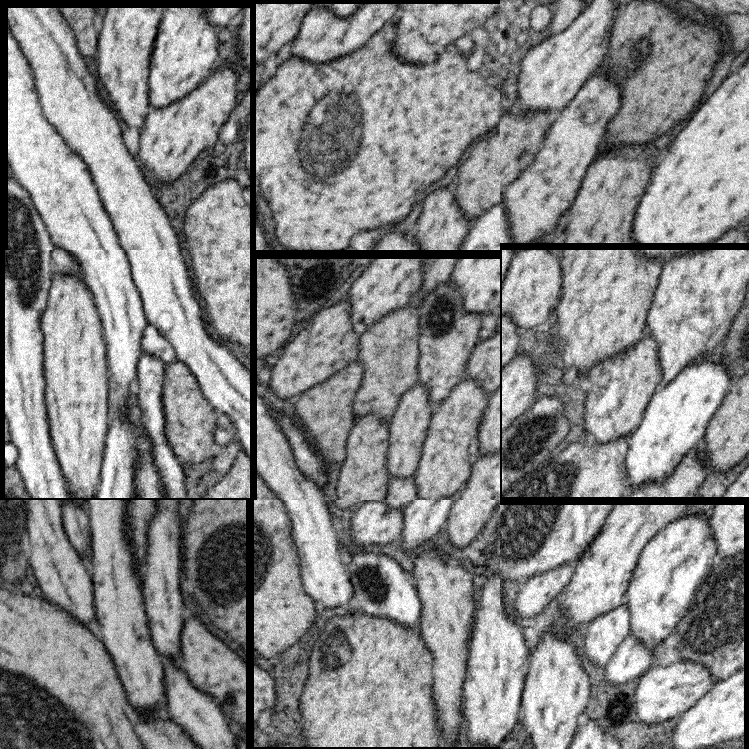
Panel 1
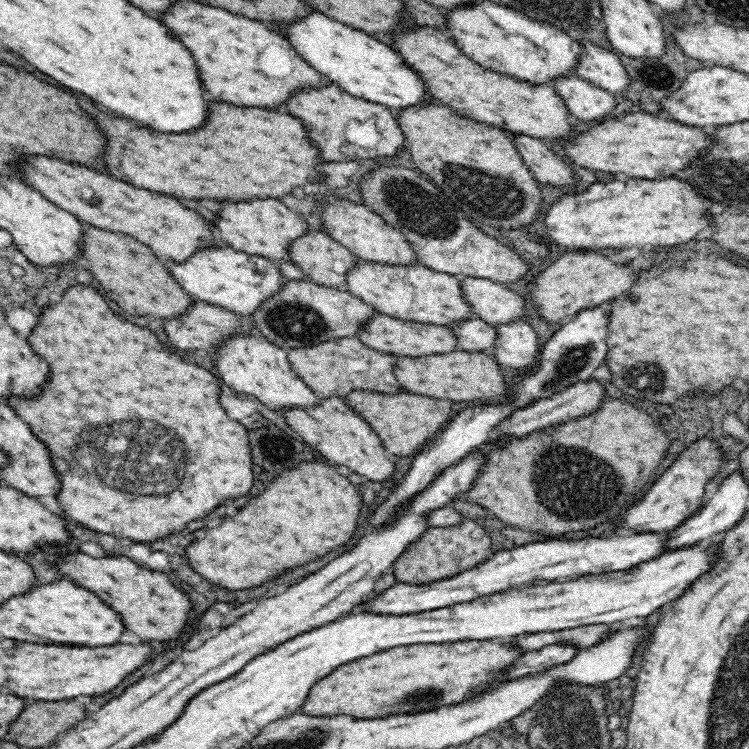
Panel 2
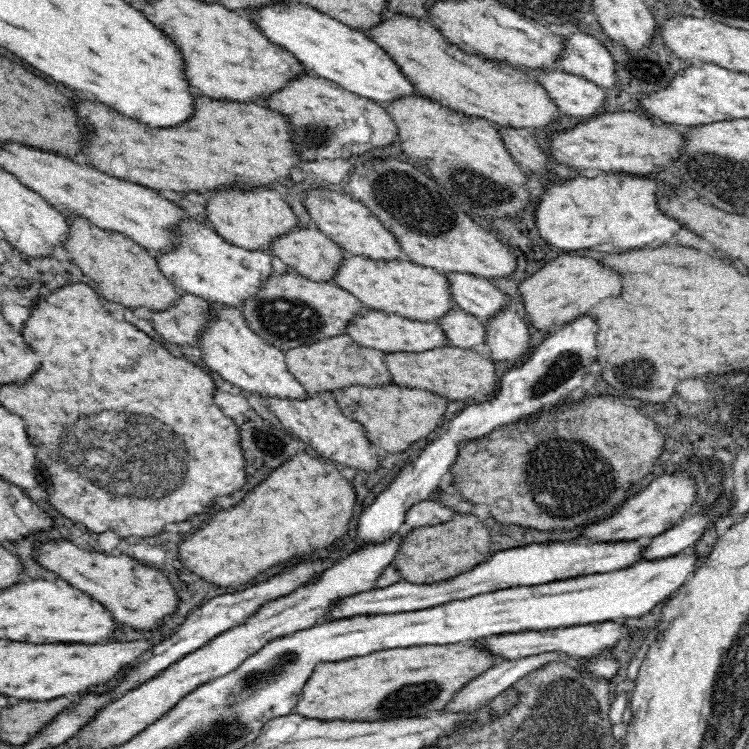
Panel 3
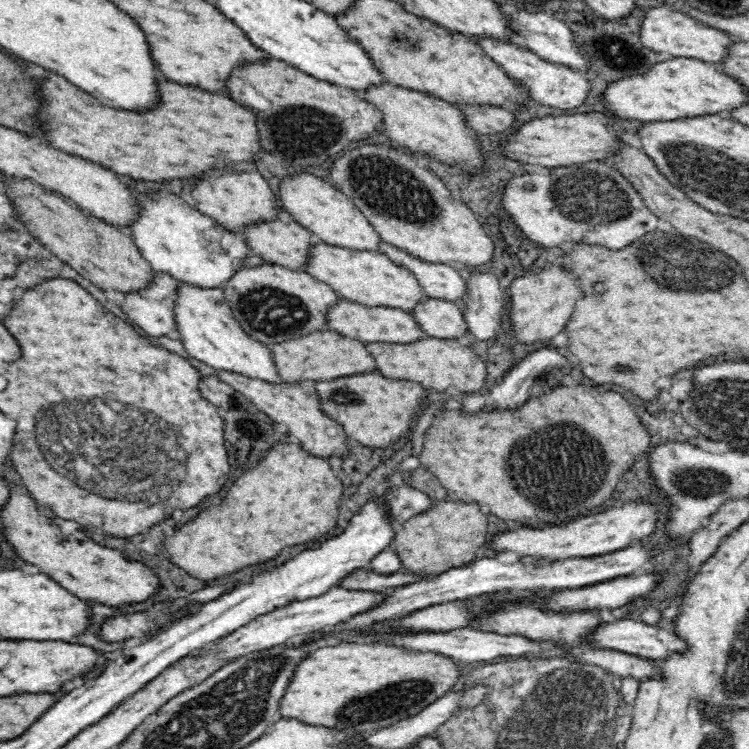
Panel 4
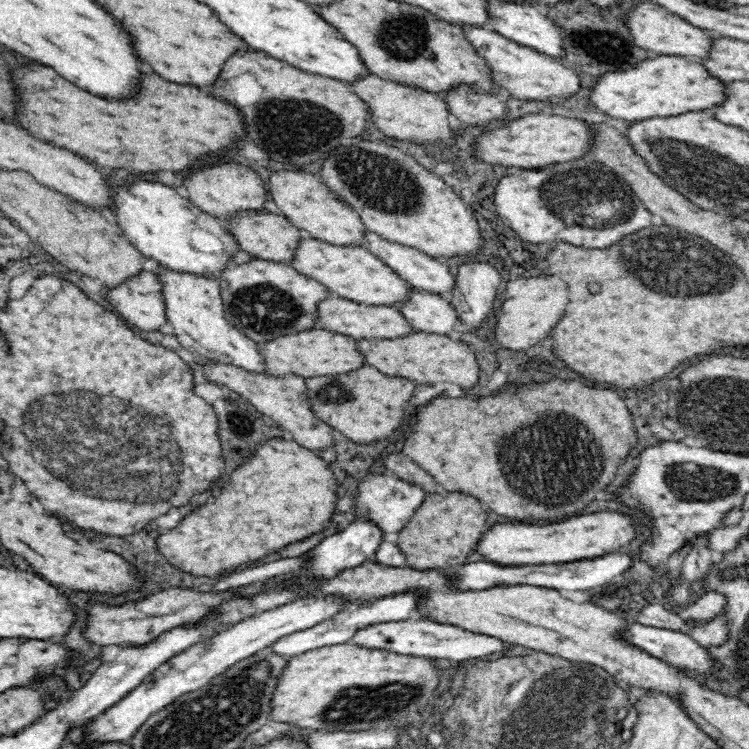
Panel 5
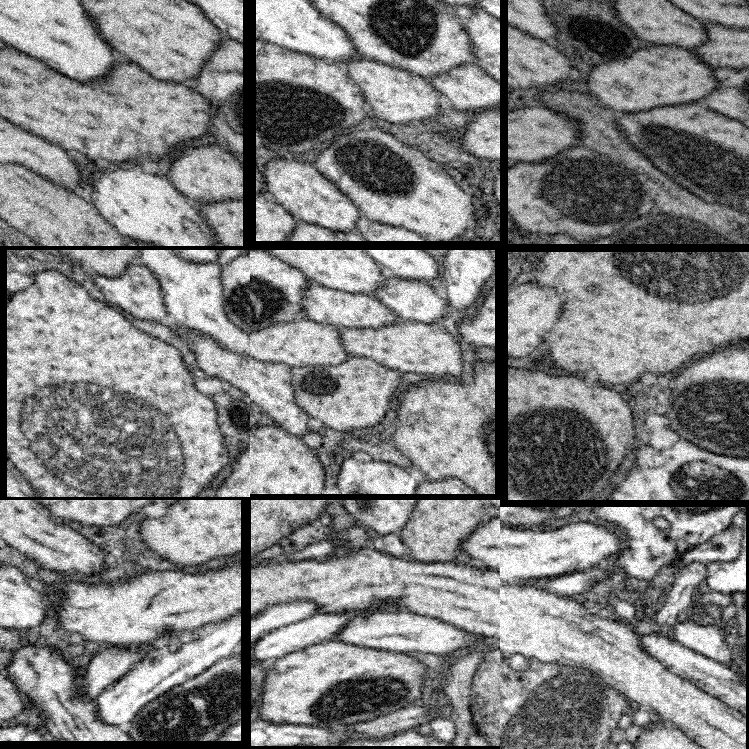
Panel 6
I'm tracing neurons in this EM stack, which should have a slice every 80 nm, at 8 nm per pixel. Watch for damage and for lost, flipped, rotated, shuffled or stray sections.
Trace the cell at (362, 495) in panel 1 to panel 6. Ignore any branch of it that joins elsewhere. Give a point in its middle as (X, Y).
(409, 347)

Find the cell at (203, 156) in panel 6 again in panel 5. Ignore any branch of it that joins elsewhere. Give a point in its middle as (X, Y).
(221, 189)

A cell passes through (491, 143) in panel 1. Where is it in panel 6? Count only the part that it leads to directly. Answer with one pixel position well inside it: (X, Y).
(70, 228)

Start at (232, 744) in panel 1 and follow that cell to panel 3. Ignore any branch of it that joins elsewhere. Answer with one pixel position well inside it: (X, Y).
(684, 537)

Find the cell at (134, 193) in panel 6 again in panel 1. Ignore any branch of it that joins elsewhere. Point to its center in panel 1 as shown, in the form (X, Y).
(485, 272)

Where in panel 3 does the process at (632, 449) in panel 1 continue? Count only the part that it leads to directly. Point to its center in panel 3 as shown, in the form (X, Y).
(351, 58)

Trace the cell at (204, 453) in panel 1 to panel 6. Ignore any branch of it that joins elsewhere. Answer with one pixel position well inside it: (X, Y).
(445, 515)

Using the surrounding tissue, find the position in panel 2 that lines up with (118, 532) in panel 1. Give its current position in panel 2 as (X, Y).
(566, 603)

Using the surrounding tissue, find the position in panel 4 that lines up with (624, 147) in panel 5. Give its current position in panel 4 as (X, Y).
(624, 147)

